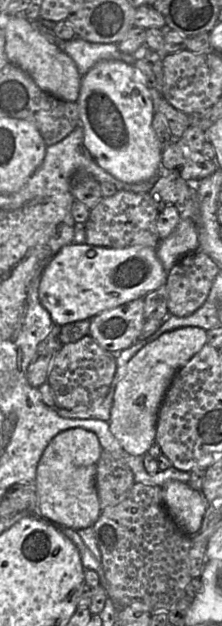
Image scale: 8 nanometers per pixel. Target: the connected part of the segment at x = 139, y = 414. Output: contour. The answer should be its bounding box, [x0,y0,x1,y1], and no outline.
[108,327,206,456]

